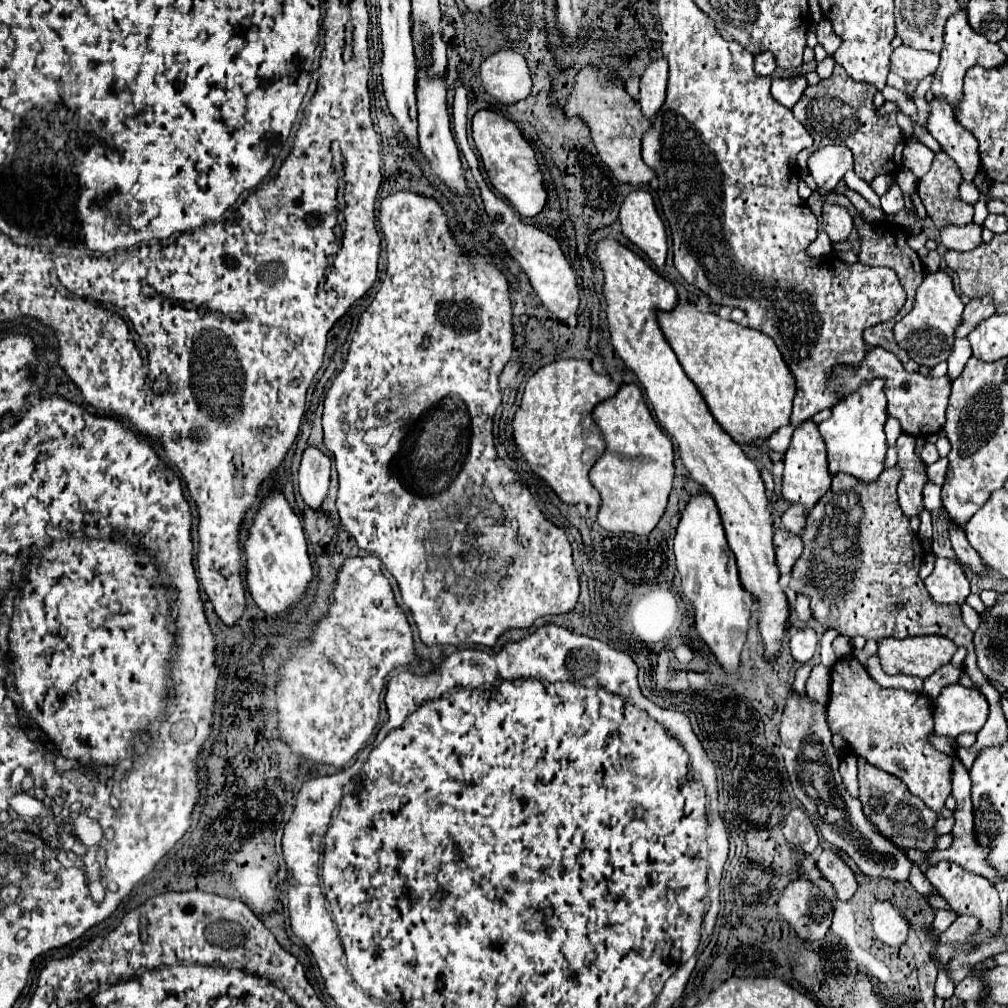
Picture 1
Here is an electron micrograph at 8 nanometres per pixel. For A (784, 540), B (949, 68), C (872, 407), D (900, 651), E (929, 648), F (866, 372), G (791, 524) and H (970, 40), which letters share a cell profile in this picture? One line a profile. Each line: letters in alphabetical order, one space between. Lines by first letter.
A
B H
C
D E
F
G

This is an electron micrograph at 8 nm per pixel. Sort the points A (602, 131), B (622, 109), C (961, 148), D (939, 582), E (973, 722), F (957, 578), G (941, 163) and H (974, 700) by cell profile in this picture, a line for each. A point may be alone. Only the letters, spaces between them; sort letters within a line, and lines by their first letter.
A B
C
D F
E H
G

